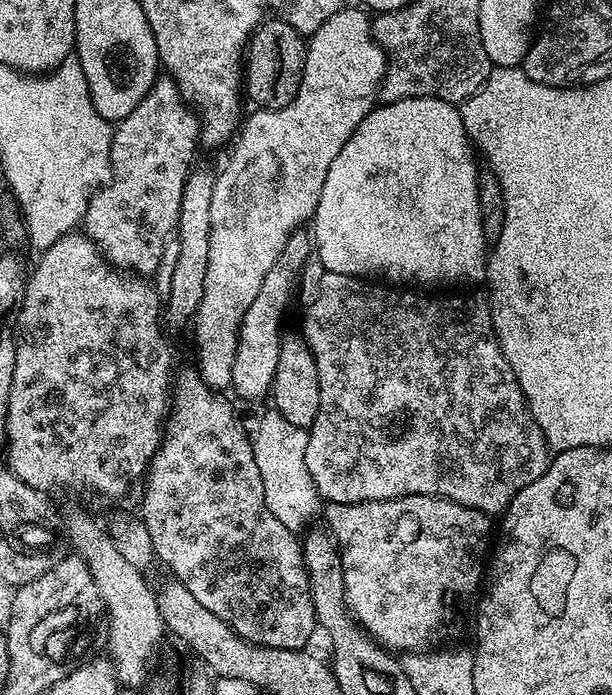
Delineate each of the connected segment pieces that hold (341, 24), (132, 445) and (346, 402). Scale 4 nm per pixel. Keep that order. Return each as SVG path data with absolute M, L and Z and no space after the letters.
M360 6L342 7L334 18L326 18L326 22L322 22L307 41L308 53L296 97L284 108L253 111L253 116L241 123L231 145L232 153L224 169L216 176L214 198L210 198L210 254L206 262L206 286L202 286L202 302L190 325L190 332L196 335L196 350L200 358L198 371L204 383L211 388L224 390L231 385L240 323L246 310L250 310L250 302L254 302L270 266L274 266L278 254L282 254L282 246L286 246L288 239L305 227L307 220L309 223L315 217L318 198L322 198L322 185L334 158L338 158L342 146L350 142L350 134L358 130L362 118L377 107L386 57L372 35L372 23L369 13Z
M69 234L58 238L54 246L43 249L39 256L40 261L37 262L36 269L27 273L24 294L14 316L16 357L14 382L10 382L10 406L6 414L6 466L18 479L26 482L26 486L45 494L73 492L76 496L84 496L89 492L92 496L124 496L131 490L132 483L136 479L139 481L147 473L148 463L160 449L162 425L165 423L166 409L170 404L170 381L174 371L172 372L172 348L164 337L165 329L162 327L161 293L147 279L113 268L97 250L95 242L83 234Z
M324 272L321 275L320 285L316 288L316 297L312 300L312 305L308 308L308 313L304 316L304 329L302 335L310 346L314 354L314 362L318 366L318 386L322 390L322 402L318 402L318 418L314 418L311 429L308 432L308 441L306 442L306 470L310 470L310 478L314 478L314 486L320 491L321 497L330 504L361 504L371 500L393 500L399 496L441 496L447 500L458 502L467 508L473 508L479 512L489 514L503 513L509 502L518 494L518 490L526 490L530 482L542 478L542 474L548 469L550 459L550 449L538 422L532 416L532 411L528 408L528 400L524 396L522 386L518 386L518 378L506 362L506 354L500 345L500 339L496 337L496 331L492 325L492 309L487 299L476 296L427 296L424 290L401 290L396 286L385 286L380 282L369 282L367 279L359 276L347 276L346 274L334 274L333 272Z

